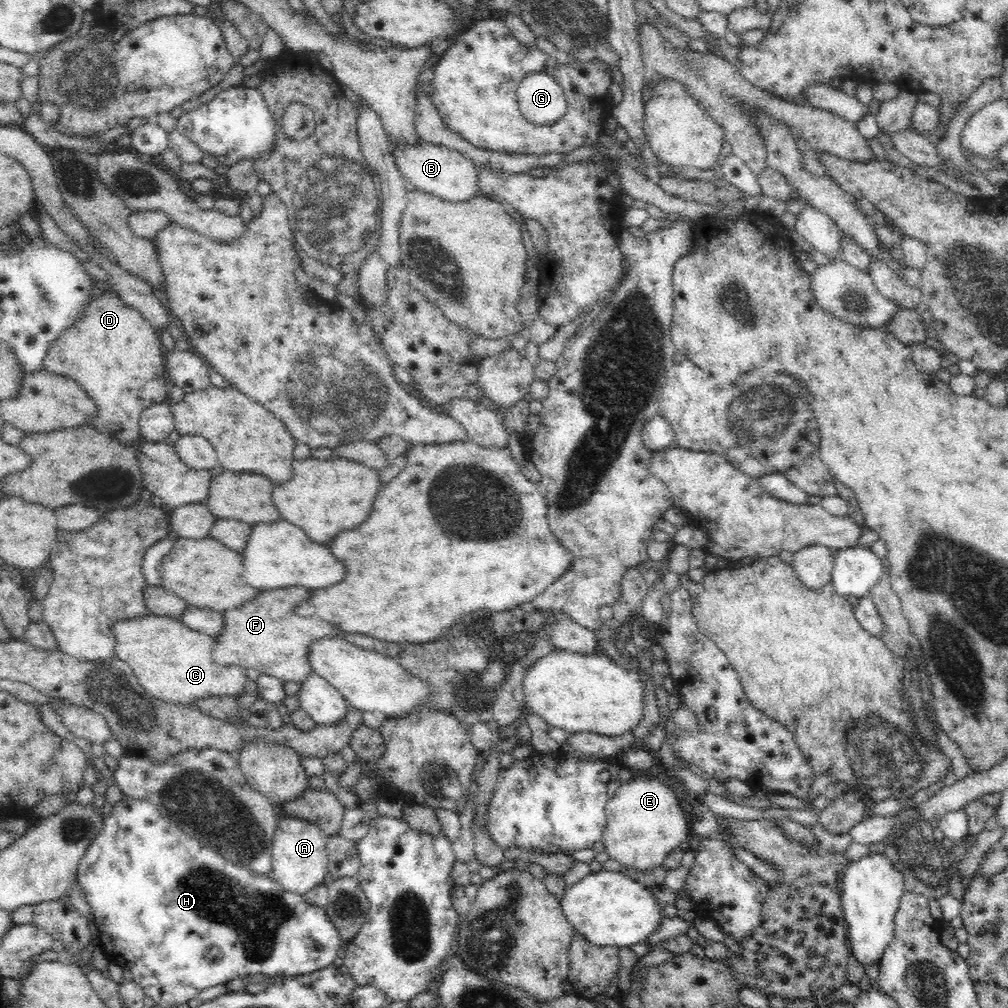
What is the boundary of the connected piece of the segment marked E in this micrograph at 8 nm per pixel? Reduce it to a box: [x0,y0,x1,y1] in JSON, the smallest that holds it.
[600,776,690,870]

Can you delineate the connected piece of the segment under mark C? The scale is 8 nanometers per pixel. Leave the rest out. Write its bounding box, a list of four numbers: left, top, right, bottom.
[112,615,246,706]

